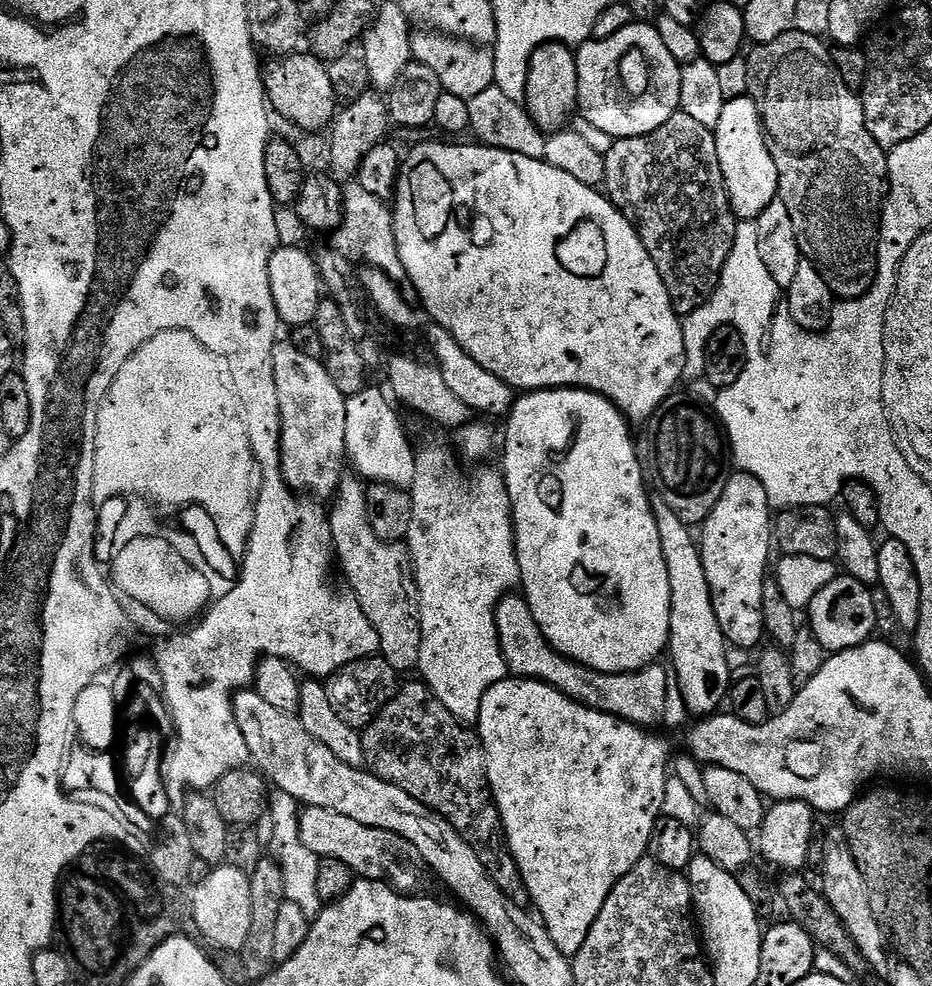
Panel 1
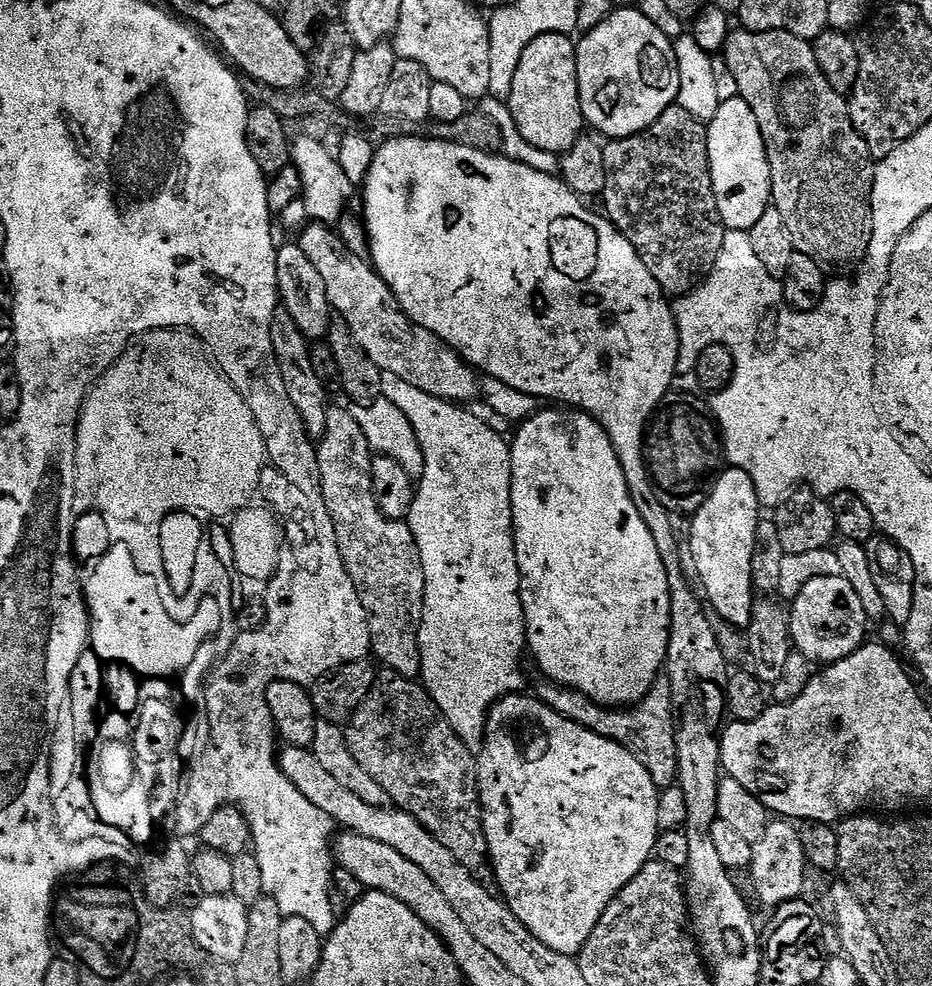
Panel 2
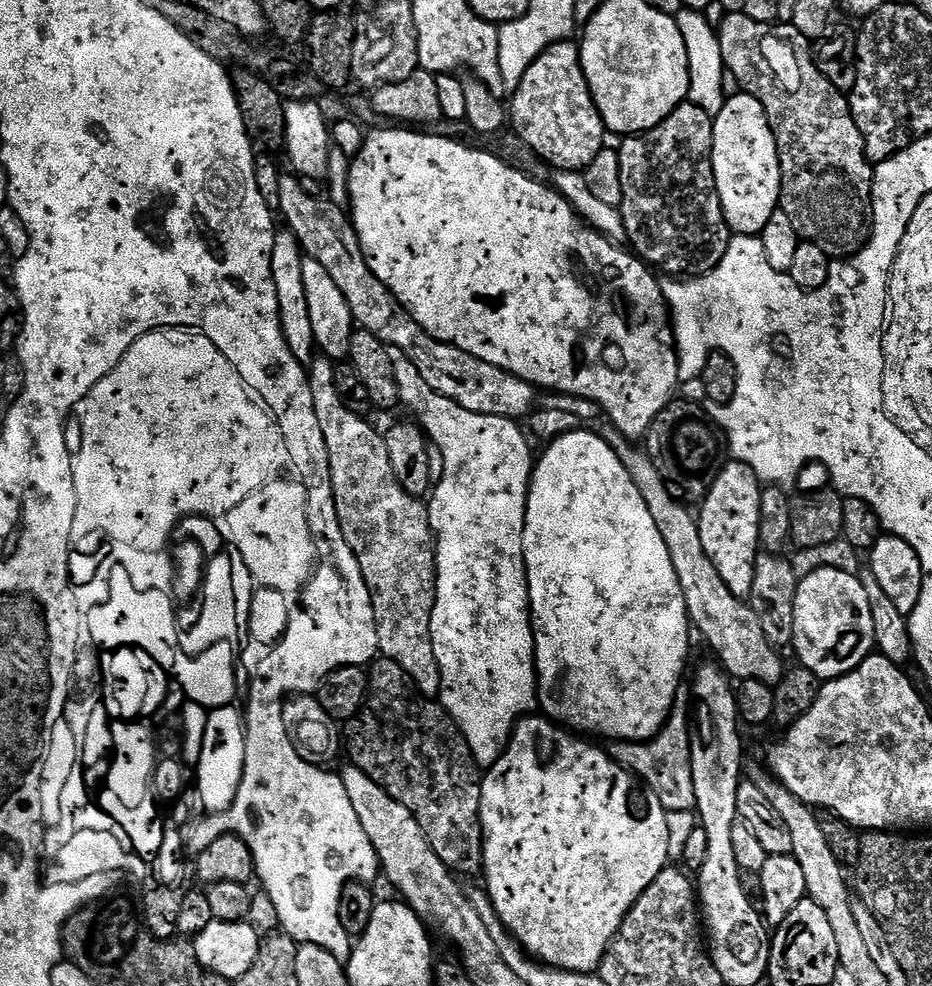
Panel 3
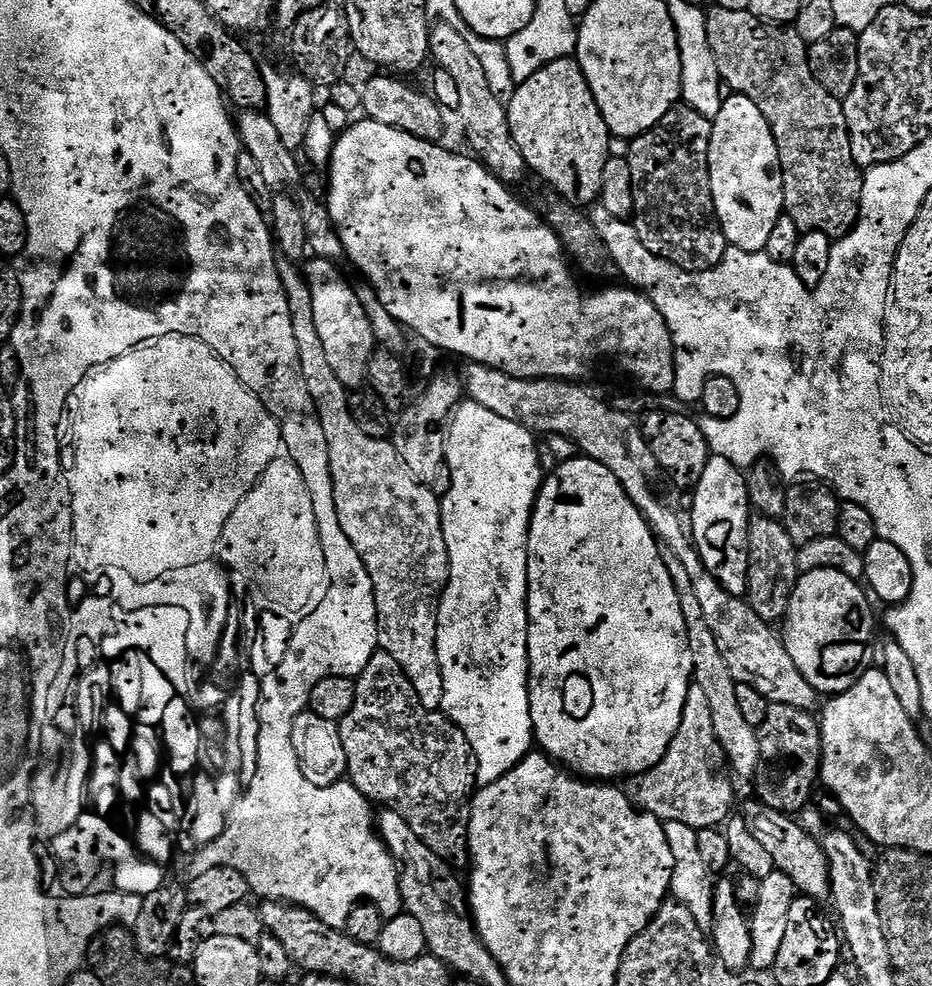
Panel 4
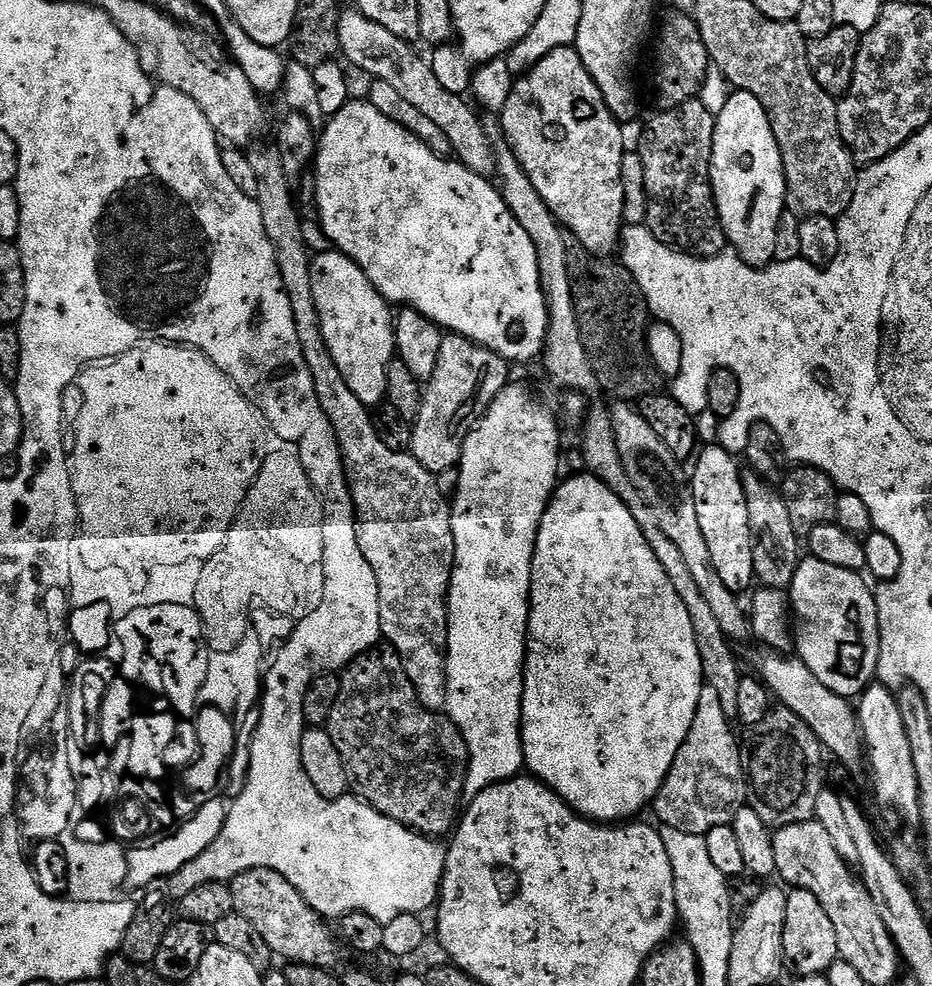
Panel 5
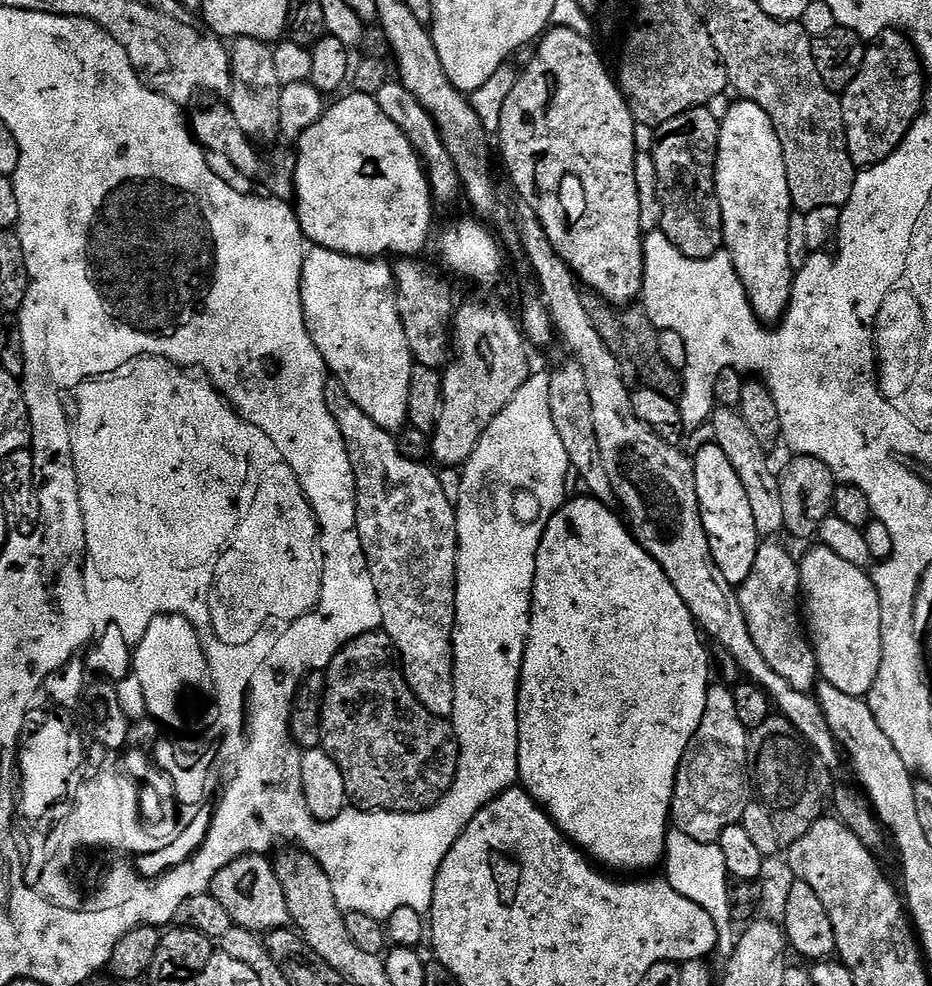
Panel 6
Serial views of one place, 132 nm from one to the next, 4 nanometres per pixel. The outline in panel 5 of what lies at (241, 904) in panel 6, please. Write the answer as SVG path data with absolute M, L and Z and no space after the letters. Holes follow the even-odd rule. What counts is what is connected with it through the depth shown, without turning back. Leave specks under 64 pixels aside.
M259 868L246 870L230 881L234 894L236 912L258 929L258 934L266 938L266 946L270 946L273 957L280 956L292 964L305 964L315 968L335 969L340 960L341 941L337 933L328 929L329 921L318 915L313 908L274 870Z

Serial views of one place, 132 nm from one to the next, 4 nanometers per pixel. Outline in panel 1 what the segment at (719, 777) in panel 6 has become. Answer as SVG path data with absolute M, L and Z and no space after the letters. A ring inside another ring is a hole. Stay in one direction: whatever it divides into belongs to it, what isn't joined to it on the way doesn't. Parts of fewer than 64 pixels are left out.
M509 594L500 599L500 604L496 607L496 633L501 644L502 658L513 677L540 680L587 708L617 716L619 720L638 724L641 728L652 730L661 723L670 683L669 669L665 665L664 669L663 663L648 664L637 672L610 674L574 662L558 654L554 646L546 642L538 622L534 622L534 614L530 614L527 600L520 594Z

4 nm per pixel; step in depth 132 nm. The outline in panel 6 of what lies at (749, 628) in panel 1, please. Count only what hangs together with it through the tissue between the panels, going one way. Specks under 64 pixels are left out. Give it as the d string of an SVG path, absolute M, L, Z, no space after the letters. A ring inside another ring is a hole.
M707 443L697 450L692 460L702 526L710 538L710 554L714 554L718 570L722 570L726 582L739 586L750 578L750 570L754 570L754 558L760 549L762 537L754 526L754 513L746 498L746 486L742 486L734 466L730 466L730 458L726 458L726 453L716 443Z

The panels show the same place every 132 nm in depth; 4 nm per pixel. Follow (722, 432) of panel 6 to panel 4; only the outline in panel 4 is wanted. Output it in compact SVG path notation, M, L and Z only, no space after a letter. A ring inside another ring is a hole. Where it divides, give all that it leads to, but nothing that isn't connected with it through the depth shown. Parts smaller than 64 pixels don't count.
M757 515L748 525L748 605L758 618L769 622L783 621L788 613L794 586L802 573L796 553L798 546L779 519Z

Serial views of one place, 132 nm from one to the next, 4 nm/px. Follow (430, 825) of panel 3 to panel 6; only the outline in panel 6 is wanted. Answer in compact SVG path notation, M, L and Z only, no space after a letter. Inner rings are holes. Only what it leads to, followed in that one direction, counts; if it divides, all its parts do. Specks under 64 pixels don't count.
M382 630L354 638L329 662L320 719L321 745L342 770L346 794L365 812L425 812L450 790L460 765L460 741L445 717L432 716L410 690L392 640Z

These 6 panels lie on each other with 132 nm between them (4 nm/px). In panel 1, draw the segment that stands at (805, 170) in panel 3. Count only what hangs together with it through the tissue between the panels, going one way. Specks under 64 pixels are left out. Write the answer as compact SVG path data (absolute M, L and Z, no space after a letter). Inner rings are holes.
M790 31L782 38L774 38L774 42L753 47L752 56L747 61L749 70L750 95L756 101L760 111L760 122L764 126L764 135L768 142L768 149L774 158L774 166L778 166L778 182L780 190L778 198L786 202L786 210L790 210L790 222L794 222L794 234L798 238L798 246L803 259L815 266L822 274L822 278L829 286L833 297L844 299L844 302L854 302L863 299L869 286L876 281L876 244L880 241L880 213L886 199L886 185L888 183L888 152L866 130L866 118L864 117L864 101L853 89L842 82L842 78L836 72L836 66L832 62L832 52L824 45L825 41L818 36Z

